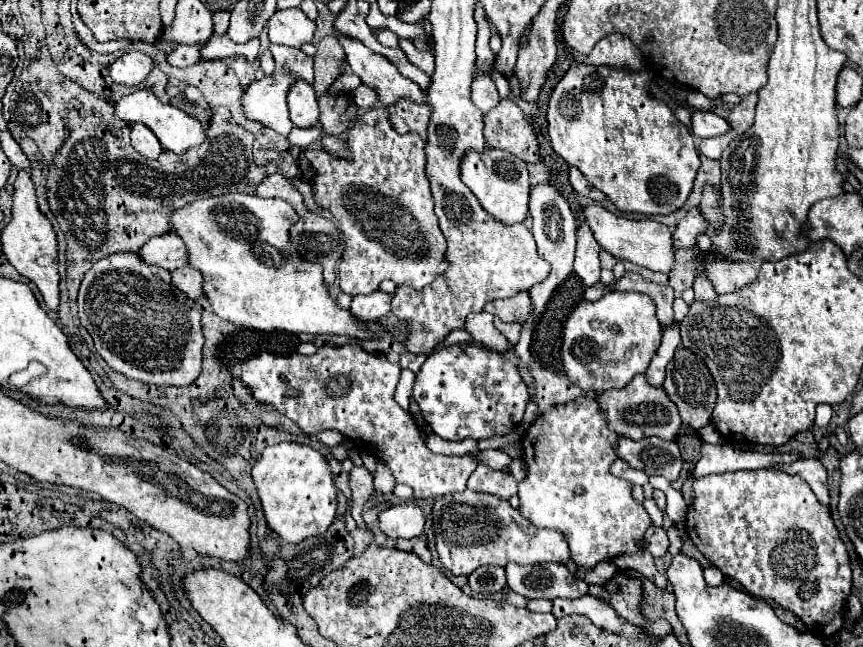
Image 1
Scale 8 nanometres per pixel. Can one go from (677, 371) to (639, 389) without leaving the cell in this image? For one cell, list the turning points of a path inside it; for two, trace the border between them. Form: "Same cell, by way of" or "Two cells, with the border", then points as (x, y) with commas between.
Two cells, with the border (662, 387), (666, 395), (672, 400), (672, 403), (678, 408), (683, 424)

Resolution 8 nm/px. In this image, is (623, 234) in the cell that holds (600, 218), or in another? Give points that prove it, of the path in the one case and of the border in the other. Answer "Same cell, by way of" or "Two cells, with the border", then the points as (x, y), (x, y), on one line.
Same cell, by way of (611, 227)

